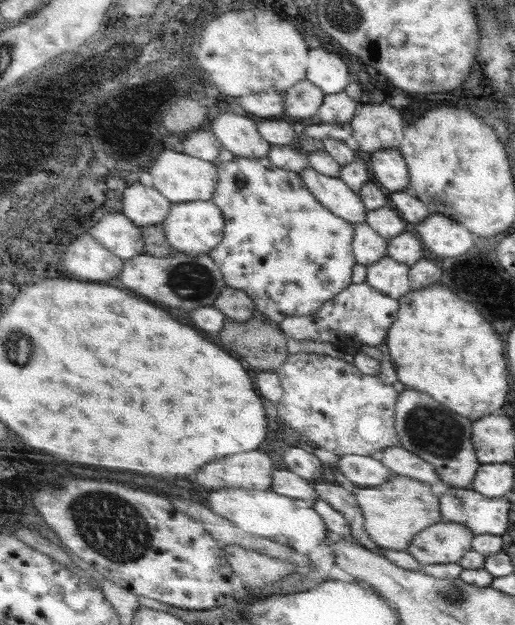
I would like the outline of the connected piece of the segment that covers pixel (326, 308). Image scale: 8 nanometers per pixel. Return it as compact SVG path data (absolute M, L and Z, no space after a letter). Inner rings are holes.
M358 283L358 285L350 285L346 287L344 291L340 291L336 297L332 297L328 303L324 303L320 307L320 311L316 311L314 315L306 317L306 315L300 315L300 317L292 317L292 319L284 319L280 323L282 331L288 335L292 335L296 341L302 341L302 339L334 339L340 347L380 347L380 343L386 341L388 337L388 331L390 329L390 323L396 319L396 313L398 313L398 301L388 297L388 295L382 295L380 291L374 291L374 287L368 287L366 283Z

